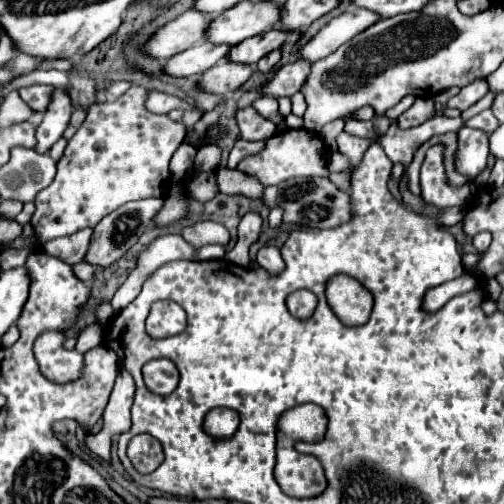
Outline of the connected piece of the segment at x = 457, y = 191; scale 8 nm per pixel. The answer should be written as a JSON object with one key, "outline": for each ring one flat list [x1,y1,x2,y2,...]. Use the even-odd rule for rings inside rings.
{"outline":[[432,146,422,162,422,198,438,208,466,206,474,194,474,184,466,182,462,186,450,186,444,170,444,146]]}

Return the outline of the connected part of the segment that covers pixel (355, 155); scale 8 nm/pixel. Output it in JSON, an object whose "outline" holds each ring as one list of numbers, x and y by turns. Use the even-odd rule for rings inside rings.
{"outline":[[342,132,336,136,336,144,338,144,338,150,342,154,346,154,350,158,352,164,358,164,364,156,364,152,368,150,370,142,366,142,366,138,358,138,358,136,350,136,348,132]]}

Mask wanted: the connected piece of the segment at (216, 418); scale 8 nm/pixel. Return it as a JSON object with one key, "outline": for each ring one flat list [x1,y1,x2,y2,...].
{"outline":[[214,408,204,418,204,432,216,440,230,438,240,424,240,416,230,408]]}

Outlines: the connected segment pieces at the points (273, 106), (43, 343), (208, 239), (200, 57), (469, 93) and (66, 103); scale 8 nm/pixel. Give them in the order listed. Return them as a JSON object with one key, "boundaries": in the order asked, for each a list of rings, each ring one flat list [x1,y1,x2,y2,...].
{"boundaries":[[[270,96,256,98,256,100,252,102,252,108,254,108,260,116,264,116,266,120,272,120,274,124,278,124,278,122,282,120,282,114,278,112,278,102,276,102,274,98,270,98]],[[56,330,42,332,34,342,34,356,40,372,52,382,72,382,80,376,82,356,74,350,64,350,64,334]],[[196,222,192,226,186,226,182,230,182,236,194,248,200,248,206,244,226,246,230,242,228,230,224,228,224,224,218,224,218,222]],[[210,42,196,44,184,52,174,54,164,66,162,72,170,78,192,78,200,76,206,68,212,68,226,58,230,46,216,46]],[[478,78,478,80,474,80,472,84,464,86,454,98,450,98,450,100,446,102,446,106,466,110,466,108,472,106,474,102,478,102,486,92,488,92,488,88,486,88,486,78]],[[54,88,54,96,50,98,50,104,44,112,44,120,40,122,40,126,36,130,36,140,38,140,36,150,40,154,48,152,50,146,58,138,62,138,72,112,74,112,74,108,72,108,72,100,70,100,68,92,62,88]]]}

